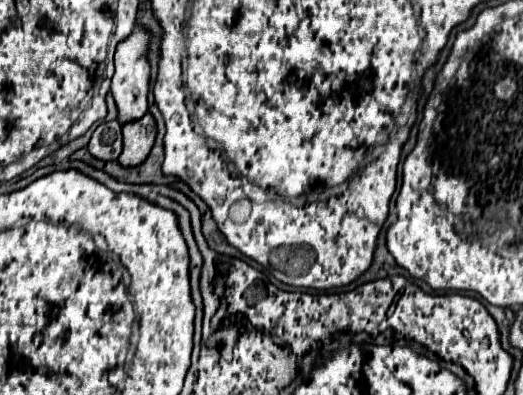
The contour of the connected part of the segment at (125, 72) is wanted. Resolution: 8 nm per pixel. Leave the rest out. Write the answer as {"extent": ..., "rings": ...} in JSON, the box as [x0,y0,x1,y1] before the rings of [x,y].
{"extent":[112,26,152,122],"rings":[[[136,26],[130,36],[126,36],[114,56],[114,78],[112,78],[112,94],[118,106],[120,122],[130,122],[138,120],[148,112],[148,92],[150,92],[150,60],[148,60],[148,50],[152,42],[152,32],[146,26]]]}

